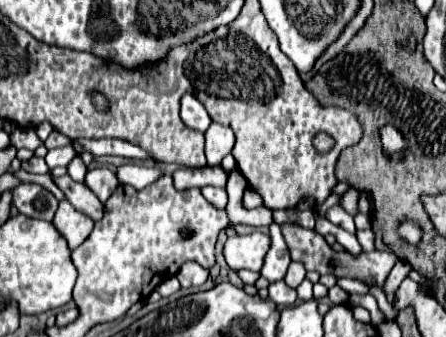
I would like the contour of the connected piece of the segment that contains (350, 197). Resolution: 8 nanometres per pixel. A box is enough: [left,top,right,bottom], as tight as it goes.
[340,187,360,215]

